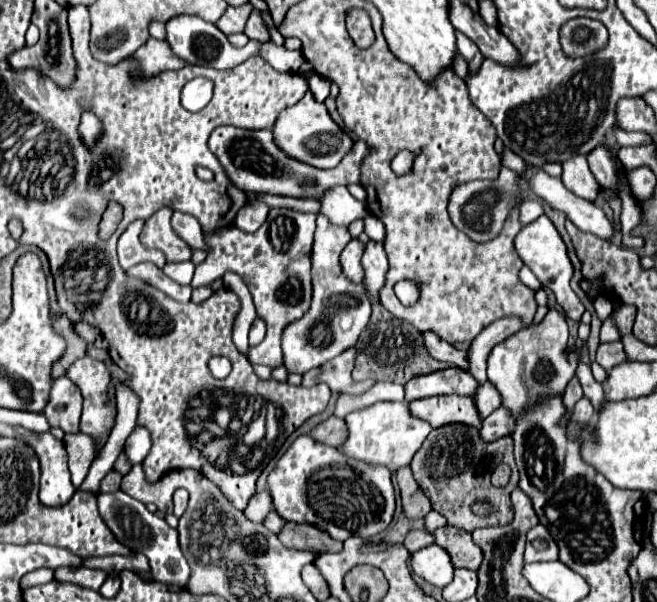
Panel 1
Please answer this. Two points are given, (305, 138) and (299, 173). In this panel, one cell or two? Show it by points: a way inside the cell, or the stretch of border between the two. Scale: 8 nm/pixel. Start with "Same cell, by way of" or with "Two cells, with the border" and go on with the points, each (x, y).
Two cells, with the border (272, 129), (275, 144), (287, 156), (321, 170), (338, 166), (343, 156), (346, 156), (347, 152), (351, 151), (355, 140)

